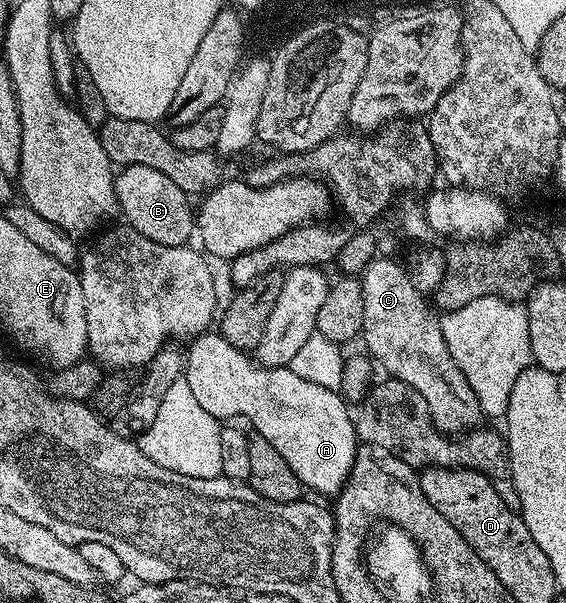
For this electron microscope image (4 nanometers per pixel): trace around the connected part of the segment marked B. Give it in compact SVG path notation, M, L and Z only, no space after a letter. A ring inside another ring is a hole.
M135 165L134 167L123 167L116 172L113 184L115 185L115 193L117 194L117 206L120 214L126 215L127 223L145 237L149 237L152 241L157 241L160 245L167 246L186 246L190 242L188 240L195 235L195 211L189 208L187 196L183 189L179 189L179 185L175 185L175 181L171 181L163 173L159 173L155 169L147 169L147 165Z

